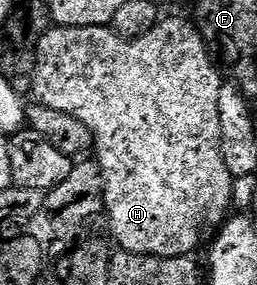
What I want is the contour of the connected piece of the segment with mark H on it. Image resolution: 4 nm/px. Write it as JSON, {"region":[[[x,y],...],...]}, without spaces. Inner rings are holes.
{"region":[[[188,17],[165,18],[153,25],[145,34],[137,37],[121,37],[109,26],[59,26],[54,25],[45,31],[45,35],[37,45],[37,67],[33,73],[31,94],[36,101],[47,108],[56,108],[59,112],[67,112],[67,116],[75,116],[87,124],[93,134],[92,153],[101,167],[103,179],[104,213],[107,215],[107,226],[110,226],[111,237],[117,245],[129,250],[132,254],[156,254],[160,258],[180,258],[192,255],[193,249],[201,242],[208,226],[220,227],[230,213],[229,205],[233,202],[233,185],[235,179],[227,172],[225,157],[221,151],[221,125],[219,124],[219,88],[223,78],[213,67],[214,55],[205,45],[203,36],[196,25]]]}

